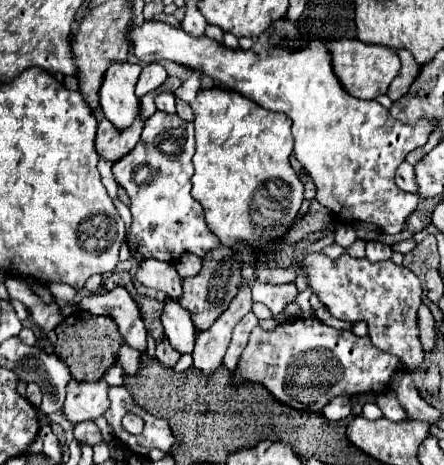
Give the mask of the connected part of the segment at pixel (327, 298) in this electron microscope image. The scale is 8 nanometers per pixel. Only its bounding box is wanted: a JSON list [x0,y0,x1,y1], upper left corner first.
[301,254,423,372]

